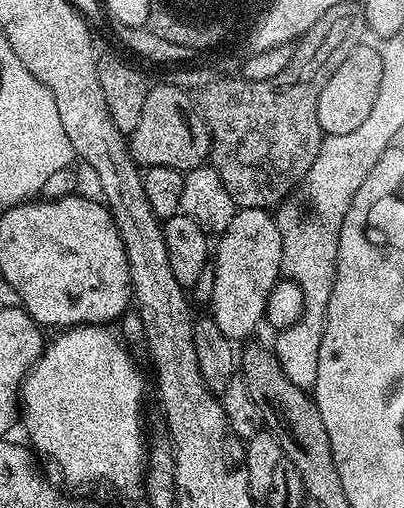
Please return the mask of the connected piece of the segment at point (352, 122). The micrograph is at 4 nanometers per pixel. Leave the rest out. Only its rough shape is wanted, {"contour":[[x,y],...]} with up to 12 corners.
{"contour":[[359,43],[319,95],[325,137],[347,135],[371,115],[383,59]]}

